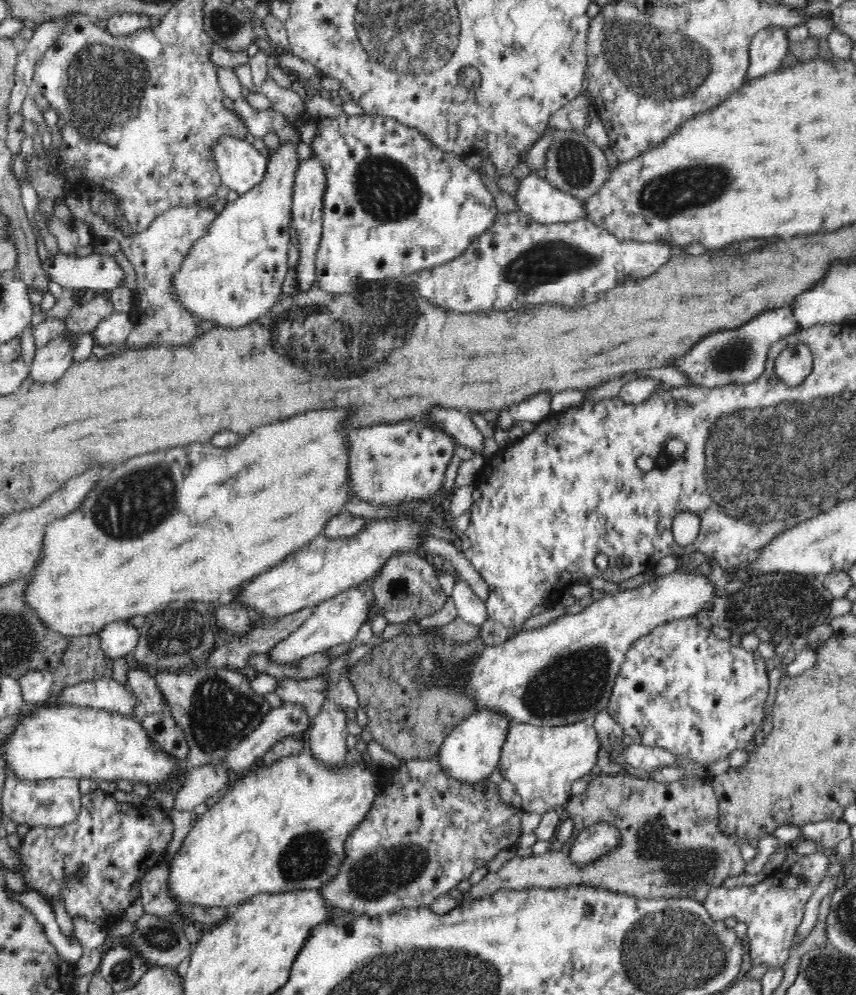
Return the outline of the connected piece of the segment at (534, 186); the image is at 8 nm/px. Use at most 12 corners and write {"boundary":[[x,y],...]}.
{"boundary":[[529,174],[515,200],[543,225],[586,219],[586,201]]}

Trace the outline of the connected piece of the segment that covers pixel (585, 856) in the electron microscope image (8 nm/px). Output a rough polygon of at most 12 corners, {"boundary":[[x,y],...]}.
{"boundary":[[608,822],[582,830],[569,860],[579,870],[622,846],[621,831]]}

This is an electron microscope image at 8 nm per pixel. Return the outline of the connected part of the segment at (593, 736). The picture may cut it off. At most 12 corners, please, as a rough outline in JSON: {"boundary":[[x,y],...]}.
{"boundary":[[587,721],[513,723],[500,768],[523,813],[562,809],[603,752]]}

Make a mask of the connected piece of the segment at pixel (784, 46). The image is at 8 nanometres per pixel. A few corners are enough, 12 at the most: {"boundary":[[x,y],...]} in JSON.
{"boundary":[[784,26],[757,32],[745,82],[779,71],[789,47]]}

